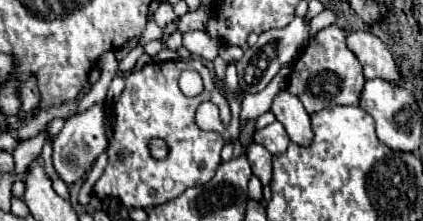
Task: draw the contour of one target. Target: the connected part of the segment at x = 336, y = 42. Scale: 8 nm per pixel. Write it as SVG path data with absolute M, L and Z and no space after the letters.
M328 26L316 34L308 48L298 54L294 62L294 72L288 82L288 90L300 98L304 108L312 114L324 106L334 104L358 104L360 90L366 78L358 58L346 48L346 30L338 26Z

